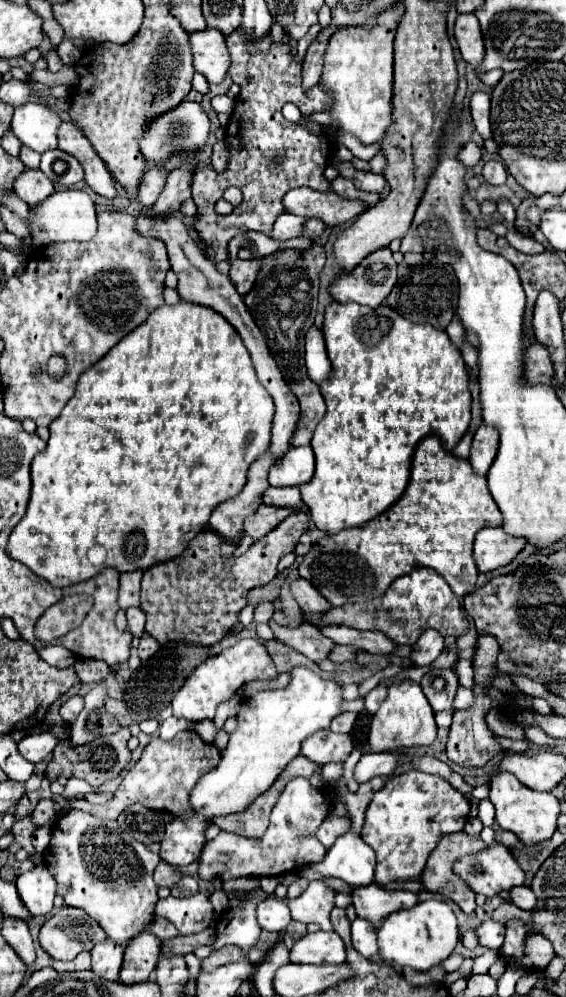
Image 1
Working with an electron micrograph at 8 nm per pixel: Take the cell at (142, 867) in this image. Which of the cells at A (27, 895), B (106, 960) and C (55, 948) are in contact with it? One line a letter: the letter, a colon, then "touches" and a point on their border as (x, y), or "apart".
A: touches (51, 875)
B: touches (115, 942)
C: touches (89, 917)

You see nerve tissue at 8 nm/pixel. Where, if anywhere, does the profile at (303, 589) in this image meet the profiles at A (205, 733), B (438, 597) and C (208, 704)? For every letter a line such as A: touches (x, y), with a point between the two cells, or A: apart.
A: apart
B: touches (323, 612)
C: apart

